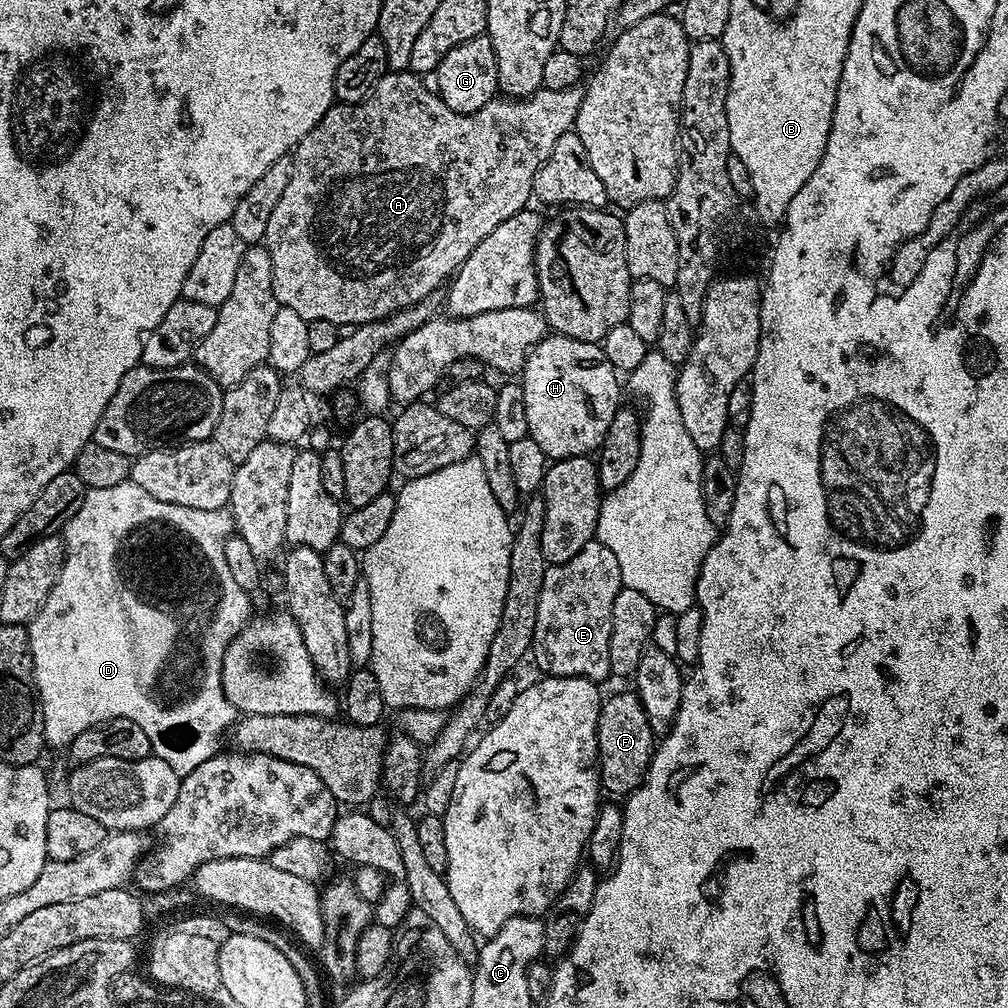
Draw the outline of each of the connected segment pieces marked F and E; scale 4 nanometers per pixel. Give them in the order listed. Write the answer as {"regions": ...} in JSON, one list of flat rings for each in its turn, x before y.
{"regions":[[[628,692,622,693,621,696,612,696,609,700,607,697,600,706,600,717,596,727,596,760,598,779,605,793,631,792,643,779,654,751,653,725,648,723,648,716,640,705,639,696]],[[595,538,582,546,570,562,545,567,530,651,541,673,585,676,597,682,609,679,610,618,621,587,618,558]]]}

